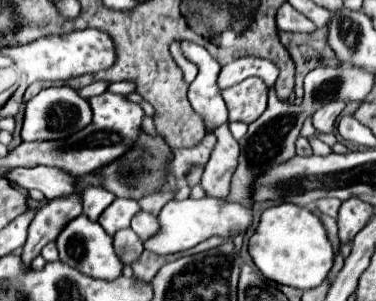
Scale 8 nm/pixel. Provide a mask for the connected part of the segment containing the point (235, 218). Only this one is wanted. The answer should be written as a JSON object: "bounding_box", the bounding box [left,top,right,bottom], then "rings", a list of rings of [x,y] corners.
{"bounding_box":[145,196,251,254],"rings":[[[211,196],[201,200],[187,198],[187,200],[167,202],[159,212],[157,220],[159,220],[159,232],[145,242],[145,248],[155,254],[175,254],[175,252],[189,250],[211,236],[231,236],[231,234],[237,236],[245,232],[247,226],[251,224],[251,210],[241,204],[211,198]]]}

